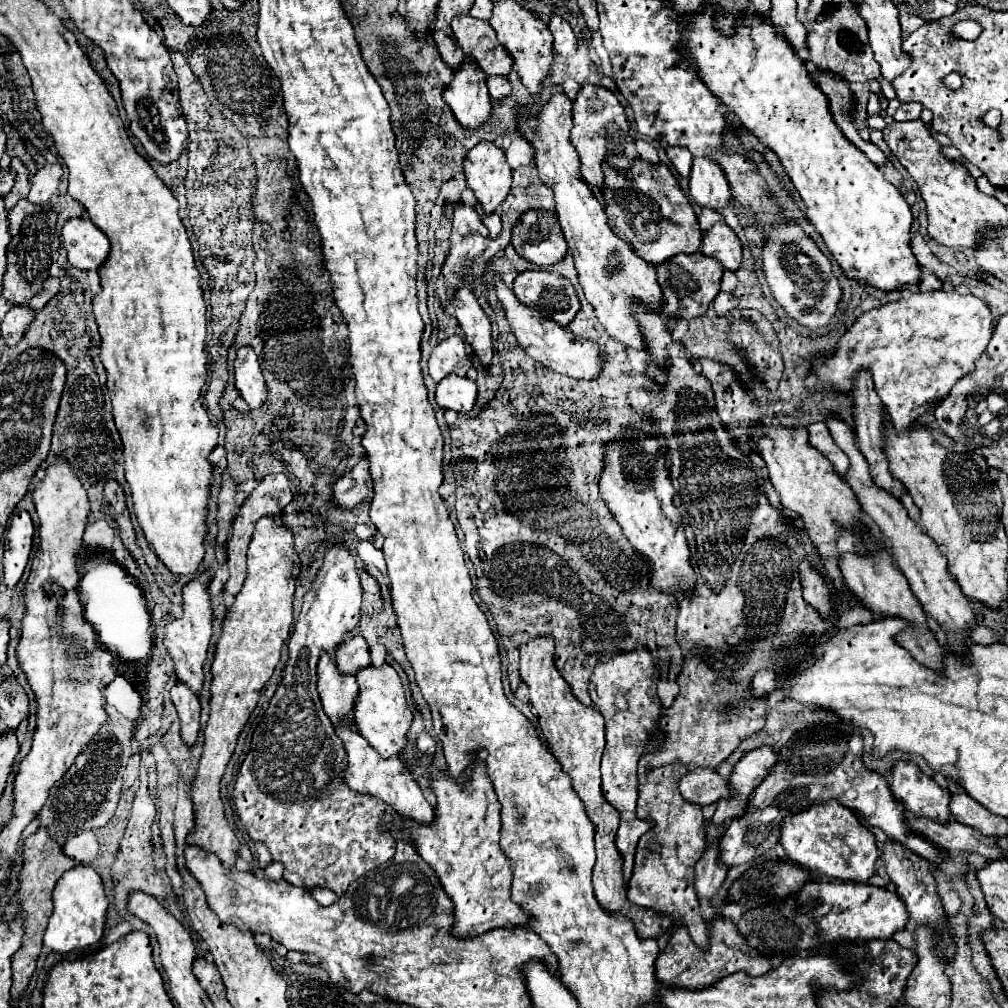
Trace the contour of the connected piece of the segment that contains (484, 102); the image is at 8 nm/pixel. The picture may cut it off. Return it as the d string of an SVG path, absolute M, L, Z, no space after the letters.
M464 59L464 67L454 71L452 83L444 89L444 101L452 107L462 127L476 129L490 117L490 93L486 87L484 71L468 69L476 63Z

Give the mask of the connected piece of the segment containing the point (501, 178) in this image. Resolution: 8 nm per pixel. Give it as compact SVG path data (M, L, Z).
M478 143L472 147L464 159L464 173L468 187L486 213L496 211L510 193L512 169L504 151L494 143Z

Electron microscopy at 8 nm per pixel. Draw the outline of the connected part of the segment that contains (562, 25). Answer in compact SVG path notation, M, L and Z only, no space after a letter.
M552 15L550 23L548 23L548 29L552 31L552 37L554 37L554 49L560 53L560 55L574 55L578 43L576 43L576 37L574 37L574 31L570 27L570 23L566 19L562 19L560 15Z

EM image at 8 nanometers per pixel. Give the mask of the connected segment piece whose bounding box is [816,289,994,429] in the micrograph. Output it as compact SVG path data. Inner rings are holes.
M930 291L930 293L914 293L910 299L898 299L886 303L878 309L864 313L838 341L834 347L834 359L818 361L818 385L816 389L834 389L850 393L852 381L858 371L864 367L874 377L874 387L890 415L890 421L896 429L906 429L912 425L922 413L926 413L932 405L938 405L952 385L968 375L974 369L974 361L984 353L990 337L994 331L994 315L990 307L972 293L958 293L958 291Z

